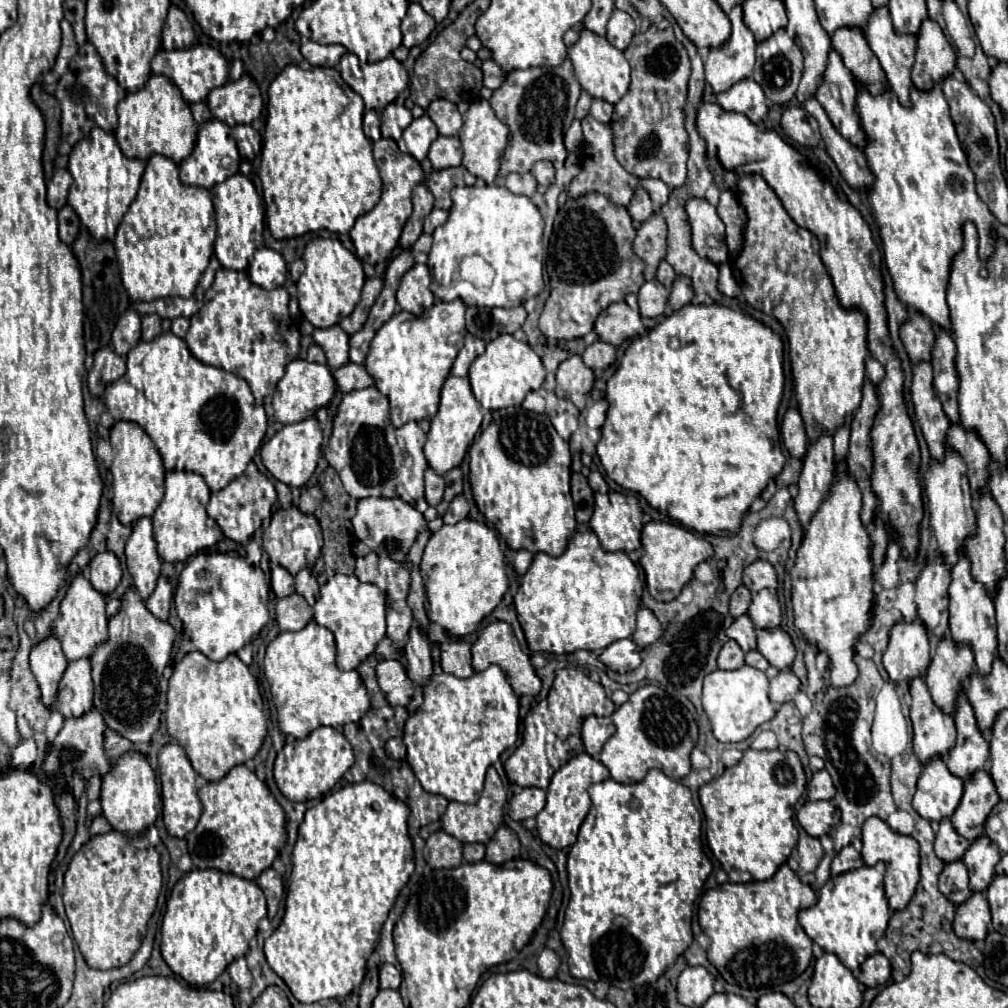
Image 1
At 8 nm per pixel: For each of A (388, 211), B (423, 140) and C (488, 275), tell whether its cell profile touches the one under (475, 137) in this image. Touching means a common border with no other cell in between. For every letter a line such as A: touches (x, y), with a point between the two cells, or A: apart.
A: apart
B: apart
C: touches (488, 184)

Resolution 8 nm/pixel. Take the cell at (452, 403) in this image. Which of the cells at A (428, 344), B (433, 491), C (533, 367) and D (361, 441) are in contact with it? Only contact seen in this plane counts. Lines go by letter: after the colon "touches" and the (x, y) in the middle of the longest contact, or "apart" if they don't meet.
A: touches (440, 395)
B: touches (435, 472)
C: touches (473, 395)
D: touches (423, 451)

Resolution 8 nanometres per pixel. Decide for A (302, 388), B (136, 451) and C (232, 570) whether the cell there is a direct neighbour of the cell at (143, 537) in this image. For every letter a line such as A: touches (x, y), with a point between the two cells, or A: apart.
A: apart
B: touches (141, 517)
C: apart

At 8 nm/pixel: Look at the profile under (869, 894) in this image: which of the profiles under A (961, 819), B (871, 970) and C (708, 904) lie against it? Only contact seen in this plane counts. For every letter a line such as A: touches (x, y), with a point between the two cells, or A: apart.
A: apart
B: touches (864, 961)
C: touches (801, 924)

